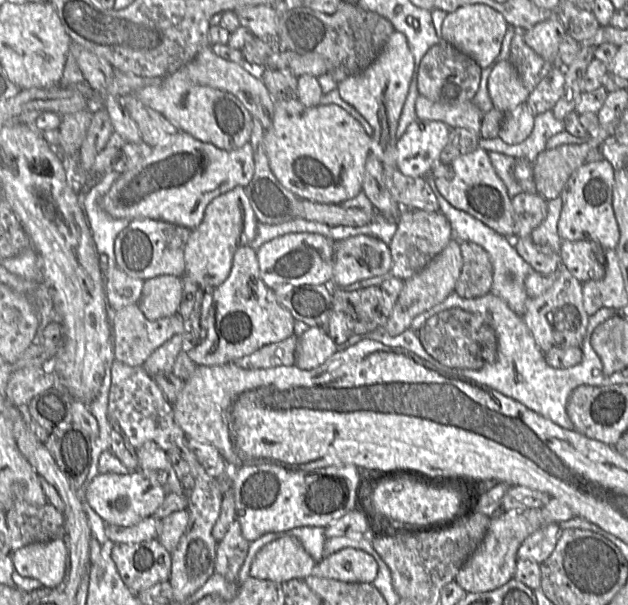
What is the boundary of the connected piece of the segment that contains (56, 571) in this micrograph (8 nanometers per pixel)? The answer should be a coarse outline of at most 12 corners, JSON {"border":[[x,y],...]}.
{"border":[[64,539],[31,543],[10,556],[18,574],[54,588],[65,577]]}

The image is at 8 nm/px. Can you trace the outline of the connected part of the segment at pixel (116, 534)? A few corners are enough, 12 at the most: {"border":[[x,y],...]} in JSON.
{"border":[[150,516],[132,526],[106,525],[113,543],[140,543],[159,536]]}

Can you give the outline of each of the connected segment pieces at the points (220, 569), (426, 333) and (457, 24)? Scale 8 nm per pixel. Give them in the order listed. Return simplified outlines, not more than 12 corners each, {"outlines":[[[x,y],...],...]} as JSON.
{"outlines":[[[233,521],[217,543],[215,572],[239,584],[250,542]],[[444,310],[416,332],[450,369],[477,370],[497,356],[479,313]],[[485,4],[446,15],[440,41],[484,69],[499,55],[509,24]]]}

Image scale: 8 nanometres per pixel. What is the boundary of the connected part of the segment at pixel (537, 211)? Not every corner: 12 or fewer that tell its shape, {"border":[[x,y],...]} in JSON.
{"border":[[521,192],[511,202],[514,238],[530,235],[546,217],[547,200]]}

